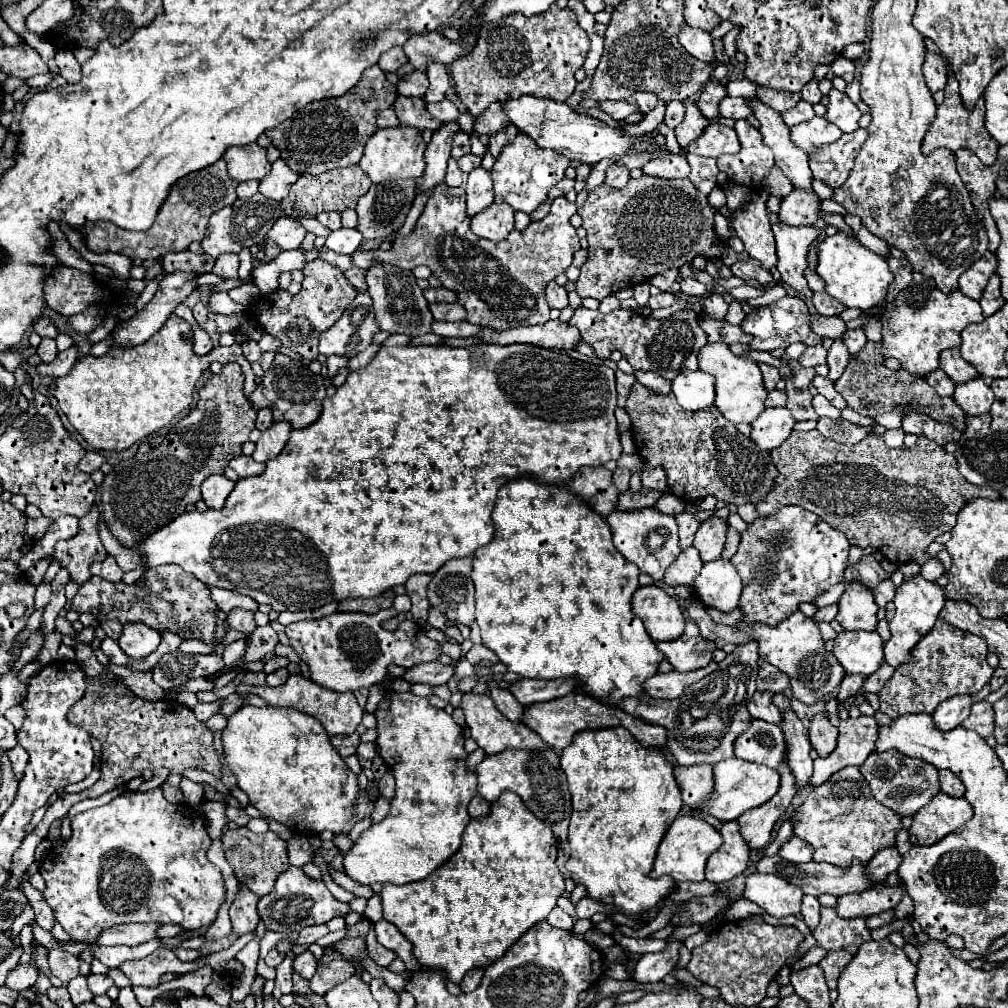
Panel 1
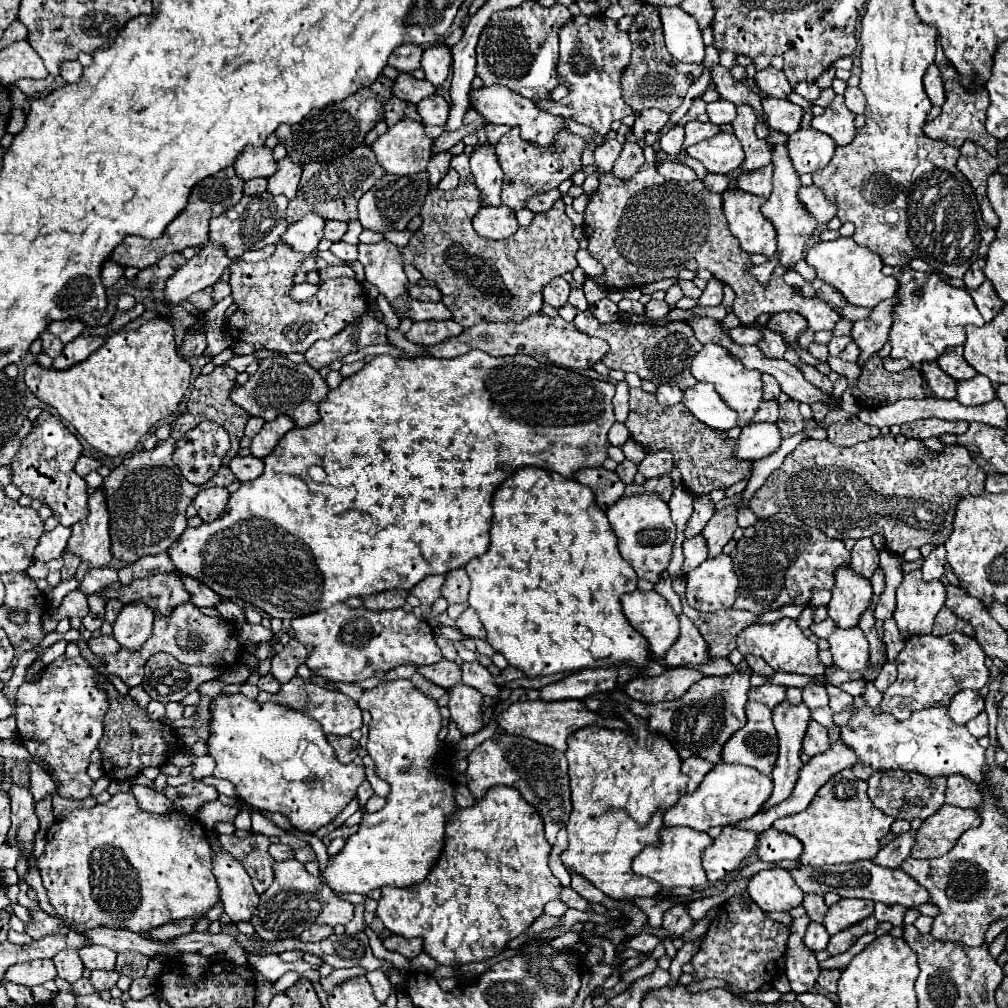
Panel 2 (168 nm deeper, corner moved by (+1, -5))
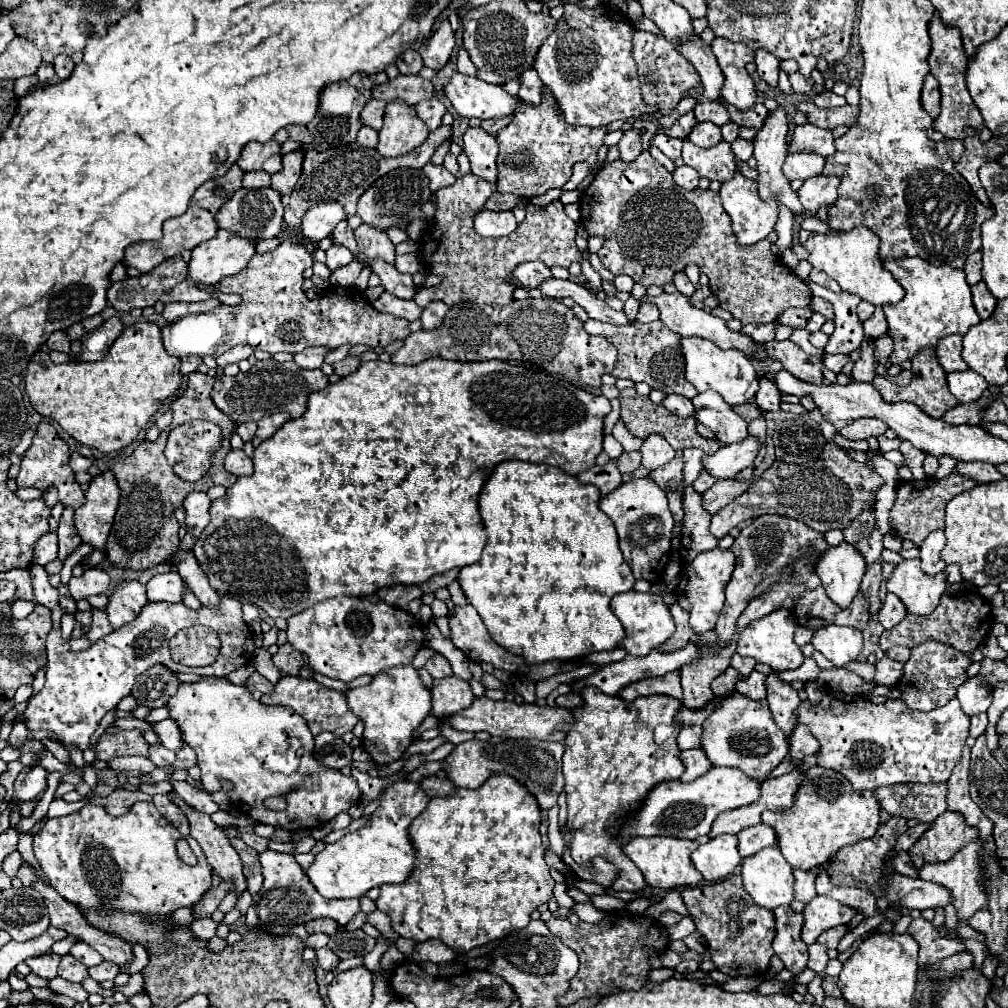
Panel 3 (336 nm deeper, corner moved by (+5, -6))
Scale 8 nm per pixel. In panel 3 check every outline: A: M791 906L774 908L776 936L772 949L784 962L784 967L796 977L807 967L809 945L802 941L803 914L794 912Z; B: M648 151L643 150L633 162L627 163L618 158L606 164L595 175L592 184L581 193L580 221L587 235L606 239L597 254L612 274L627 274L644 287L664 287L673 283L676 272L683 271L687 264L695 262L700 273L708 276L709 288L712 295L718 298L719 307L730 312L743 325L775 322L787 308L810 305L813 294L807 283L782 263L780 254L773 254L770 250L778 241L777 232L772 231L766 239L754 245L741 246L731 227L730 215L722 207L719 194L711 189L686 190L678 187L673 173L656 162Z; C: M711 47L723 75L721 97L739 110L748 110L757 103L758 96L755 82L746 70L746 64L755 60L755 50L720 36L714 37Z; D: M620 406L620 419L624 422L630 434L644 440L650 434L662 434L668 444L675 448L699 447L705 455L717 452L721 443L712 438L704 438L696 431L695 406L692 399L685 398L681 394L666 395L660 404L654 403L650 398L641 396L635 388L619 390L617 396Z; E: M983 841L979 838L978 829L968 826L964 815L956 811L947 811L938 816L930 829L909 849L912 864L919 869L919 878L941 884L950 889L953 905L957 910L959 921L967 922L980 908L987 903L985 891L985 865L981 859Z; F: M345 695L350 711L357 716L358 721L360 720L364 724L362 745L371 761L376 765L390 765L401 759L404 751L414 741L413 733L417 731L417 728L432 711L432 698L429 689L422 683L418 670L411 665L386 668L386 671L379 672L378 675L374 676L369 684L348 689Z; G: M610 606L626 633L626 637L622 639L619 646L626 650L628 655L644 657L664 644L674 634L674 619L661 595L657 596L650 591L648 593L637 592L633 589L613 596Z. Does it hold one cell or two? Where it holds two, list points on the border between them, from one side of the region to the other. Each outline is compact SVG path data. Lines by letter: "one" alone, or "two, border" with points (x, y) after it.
A: one
B: one
C: one
D: two, border (660, 403), (676, 415), (694, 417)
E: two, border (978, 836), (976, 839), (966, 843), (950, 859), (926, 863), (919, 869)
F: one
G: one

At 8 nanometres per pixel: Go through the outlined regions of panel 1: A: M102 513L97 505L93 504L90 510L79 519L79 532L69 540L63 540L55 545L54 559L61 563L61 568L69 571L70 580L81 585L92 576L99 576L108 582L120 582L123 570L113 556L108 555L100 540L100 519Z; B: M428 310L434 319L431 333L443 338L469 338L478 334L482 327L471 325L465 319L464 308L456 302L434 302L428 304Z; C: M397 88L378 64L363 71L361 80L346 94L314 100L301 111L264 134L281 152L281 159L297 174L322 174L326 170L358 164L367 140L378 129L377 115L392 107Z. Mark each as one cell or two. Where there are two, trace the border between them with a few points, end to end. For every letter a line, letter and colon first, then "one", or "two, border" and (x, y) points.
A: two, border (107, 554), (101, 561), (95, 561), (88, 568), (91, 574)
B: two, border (464, 318), (455, 321), (434, 320)
C: one

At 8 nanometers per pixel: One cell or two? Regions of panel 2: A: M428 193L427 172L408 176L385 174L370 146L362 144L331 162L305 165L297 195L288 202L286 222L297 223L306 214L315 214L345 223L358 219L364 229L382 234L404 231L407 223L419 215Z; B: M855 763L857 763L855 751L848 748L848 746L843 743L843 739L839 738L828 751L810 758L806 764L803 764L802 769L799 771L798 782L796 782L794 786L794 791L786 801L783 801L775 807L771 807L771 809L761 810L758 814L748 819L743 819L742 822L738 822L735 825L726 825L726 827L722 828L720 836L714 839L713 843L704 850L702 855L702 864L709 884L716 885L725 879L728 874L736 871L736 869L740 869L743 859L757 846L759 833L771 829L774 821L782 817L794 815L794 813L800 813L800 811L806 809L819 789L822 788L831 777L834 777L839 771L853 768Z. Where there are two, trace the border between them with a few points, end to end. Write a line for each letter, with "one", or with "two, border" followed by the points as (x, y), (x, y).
A: two, border (385, 174), (356, 202), (357, 218)
B: two, border (734, 826), (753, 830), (757, 834)

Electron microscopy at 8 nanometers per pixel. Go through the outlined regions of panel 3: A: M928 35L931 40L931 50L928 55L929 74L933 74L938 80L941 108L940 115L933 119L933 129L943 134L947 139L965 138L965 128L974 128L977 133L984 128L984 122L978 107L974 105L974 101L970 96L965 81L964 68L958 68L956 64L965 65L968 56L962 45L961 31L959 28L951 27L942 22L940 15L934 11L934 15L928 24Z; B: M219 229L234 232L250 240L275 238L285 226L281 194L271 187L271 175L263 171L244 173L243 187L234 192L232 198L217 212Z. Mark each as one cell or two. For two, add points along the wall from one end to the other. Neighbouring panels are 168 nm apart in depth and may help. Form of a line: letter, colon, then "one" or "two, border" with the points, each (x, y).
A: one
B: two, border (243, 187), (257, 187), (270, 187)

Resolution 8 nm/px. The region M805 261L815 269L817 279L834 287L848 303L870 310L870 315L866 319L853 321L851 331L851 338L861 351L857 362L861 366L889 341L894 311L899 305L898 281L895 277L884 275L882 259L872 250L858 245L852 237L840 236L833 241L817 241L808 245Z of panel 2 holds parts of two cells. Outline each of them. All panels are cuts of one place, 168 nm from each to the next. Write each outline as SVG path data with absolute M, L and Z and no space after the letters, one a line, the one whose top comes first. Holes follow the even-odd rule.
M838 237L833 241L817 241L808 245L805 261L817 273L817 279L828 283L841 293L851 305L874 309L878 303L893 298L899 289L895 277L884 275L882 259L872 250L858 245L852 237Z
M898 294L885 299L870 310L866 319L853 321L851 338L861 351L858 365L865 363L870 356L880 351L887 341L894 323L894 311L899 305Z

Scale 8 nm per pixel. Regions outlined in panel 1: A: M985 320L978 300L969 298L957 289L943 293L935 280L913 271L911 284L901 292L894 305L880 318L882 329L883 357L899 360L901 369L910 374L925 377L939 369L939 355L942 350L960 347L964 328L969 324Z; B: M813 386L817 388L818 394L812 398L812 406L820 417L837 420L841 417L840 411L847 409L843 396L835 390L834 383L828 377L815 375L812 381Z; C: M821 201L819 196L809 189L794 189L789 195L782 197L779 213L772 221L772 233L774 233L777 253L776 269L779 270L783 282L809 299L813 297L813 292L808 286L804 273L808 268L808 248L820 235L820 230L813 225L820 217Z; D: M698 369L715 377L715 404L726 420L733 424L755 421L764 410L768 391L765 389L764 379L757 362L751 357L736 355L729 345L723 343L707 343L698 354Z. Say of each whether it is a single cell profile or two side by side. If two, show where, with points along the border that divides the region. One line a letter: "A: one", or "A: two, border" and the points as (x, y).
A: one
B: two, border (818, 393), (829, 401), (840, 410)
C: two, border (775, 219), (789, 225), (812, 225)
D: one

